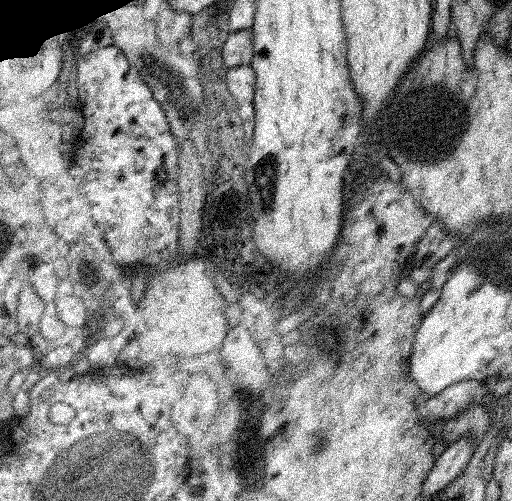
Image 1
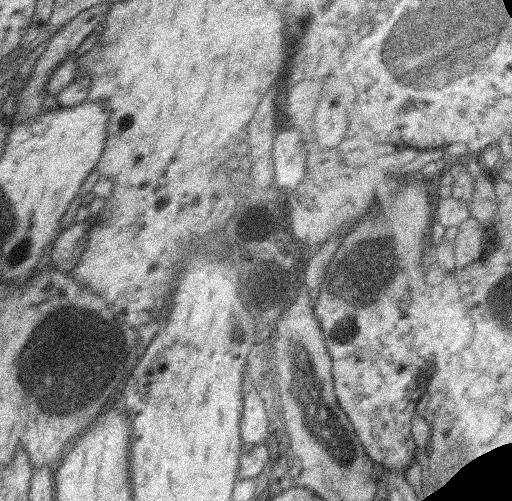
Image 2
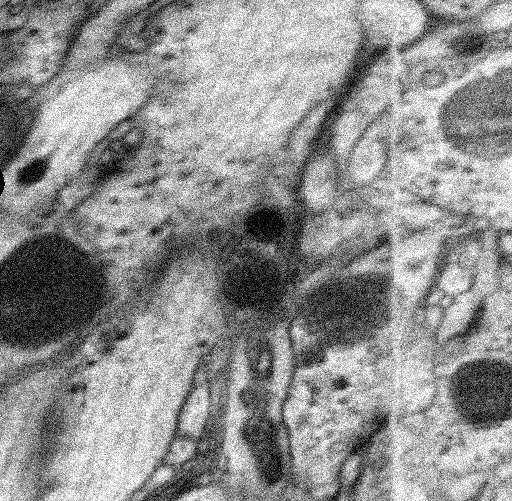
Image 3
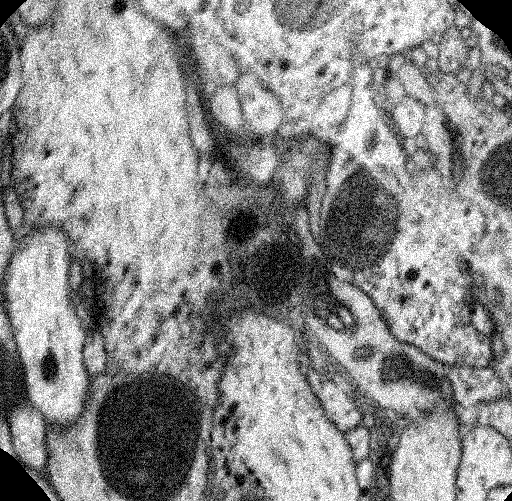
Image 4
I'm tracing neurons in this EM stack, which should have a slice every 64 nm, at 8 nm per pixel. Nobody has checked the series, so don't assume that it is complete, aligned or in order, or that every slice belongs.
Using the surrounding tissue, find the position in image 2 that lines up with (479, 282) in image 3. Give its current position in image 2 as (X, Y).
(476, 204)

